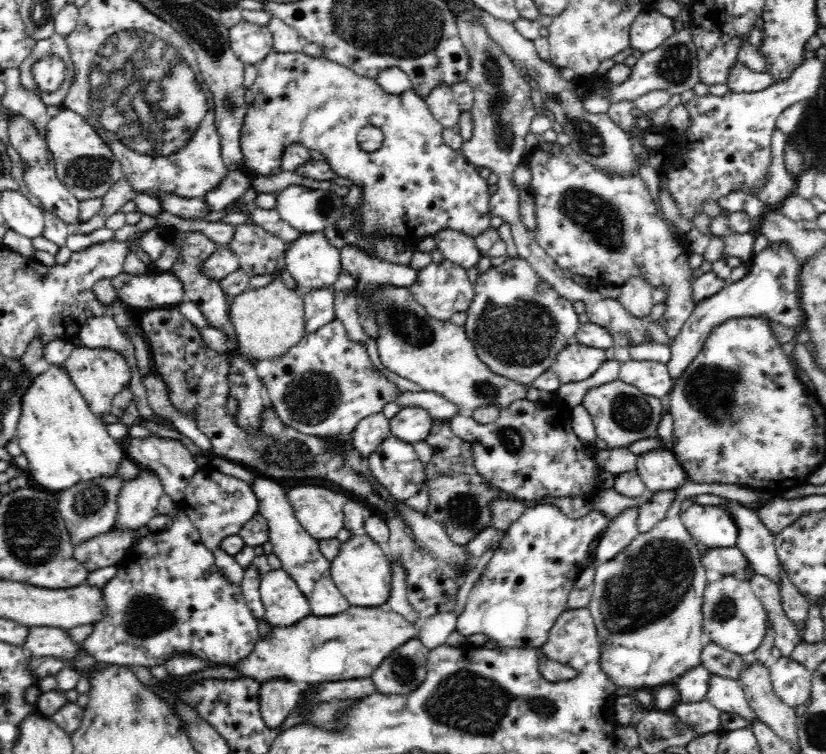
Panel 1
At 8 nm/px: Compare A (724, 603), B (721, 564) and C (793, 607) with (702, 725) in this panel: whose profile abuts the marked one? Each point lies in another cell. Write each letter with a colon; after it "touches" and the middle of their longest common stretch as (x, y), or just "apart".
A: apart
B: apart
C: apart

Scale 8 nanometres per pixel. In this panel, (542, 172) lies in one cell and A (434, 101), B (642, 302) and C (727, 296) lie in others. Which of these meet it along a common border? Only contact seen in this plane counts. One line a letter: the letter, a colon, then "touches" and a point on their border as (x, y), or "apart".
A: apart
B: touches (636, 275)
C: touches (684, 322)

